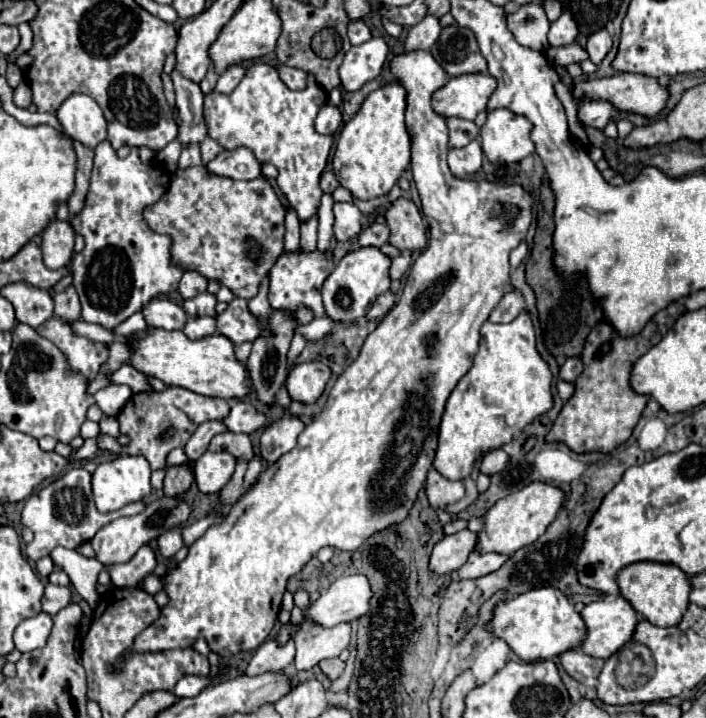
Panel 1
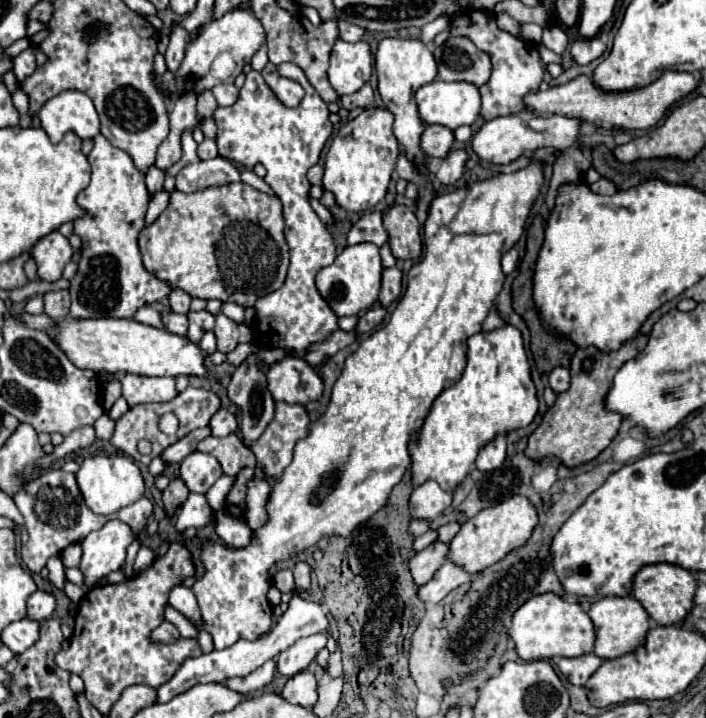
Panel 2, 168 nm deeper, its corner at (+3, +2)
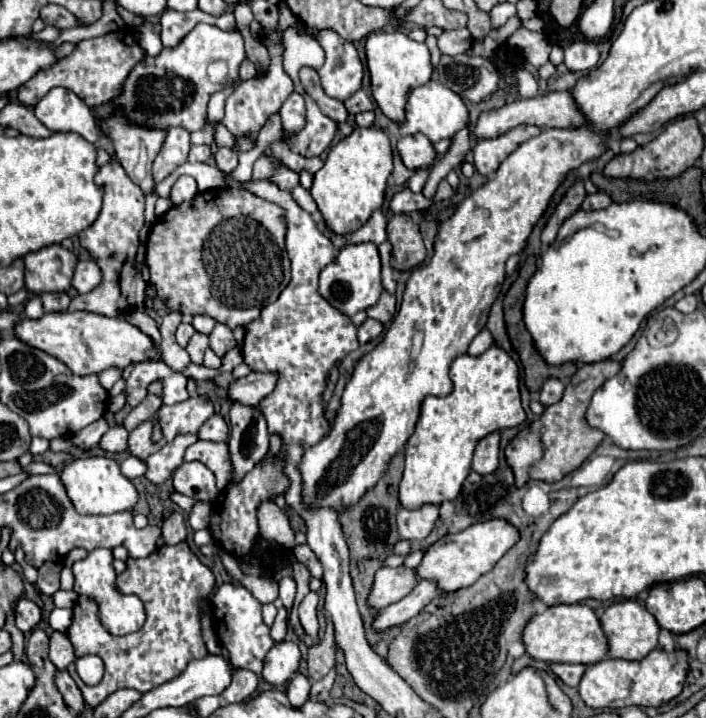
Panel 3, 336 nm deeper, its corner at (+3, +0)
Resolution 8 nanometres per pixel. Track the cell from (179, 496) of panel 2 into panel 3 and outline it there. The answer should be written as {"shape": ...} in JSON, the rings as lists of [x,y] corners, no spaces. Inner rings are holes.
{"shape":[[[172,512],[162,524],[162,536],[166,544],[178,544],[186,538],[186,526],[180,512]]]}

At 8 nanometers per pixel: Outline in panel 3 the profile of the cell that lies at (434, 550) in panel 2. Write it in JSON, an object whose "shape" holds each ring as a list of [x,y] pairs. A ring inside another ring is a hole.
{"shape":[[[384,566],[376,572],[368,604],[376,610],[382,610],[388,604],[394,604],[394,602],[402,600],[406,594],[410,594],[418,582],[420,582],[420,578],[416,574],[416,568]]]}

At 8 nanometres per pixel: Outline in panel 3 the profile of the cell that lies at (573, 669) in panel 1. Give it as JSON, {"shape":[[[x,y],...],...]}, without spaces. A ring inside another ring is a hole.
{"shape":[[[552,664],[552,672],[566,684],[566,686],[578,686],[582,674],[586,672],[586,664]]]}

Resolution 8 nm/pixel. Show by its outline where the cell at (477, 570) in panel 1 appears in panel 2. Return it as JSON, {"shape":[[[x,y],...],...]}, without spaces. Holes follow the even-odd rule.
{"shape":[[[444,562],[436,570],[434,578],[428,584],[424,584],[424,586],[418,588],[418,600],[422,600],[424,604],[436,604],[448,592],[452,592],[454,588],[458,588],[464,582],[470,582],[470,580],[472,580],[472,576],[466,574],[460,566],[454,566],[452,562]]]}

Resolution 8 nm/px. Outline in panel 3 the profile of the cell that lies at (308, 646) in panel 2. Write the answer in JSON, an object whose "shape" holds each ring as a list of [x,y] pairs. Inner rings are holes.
{"shape":[[[278,642],[266,654],[262,678],[272,686],[282,686],[298,672],[300,660],[302,654],[296,642]]]}

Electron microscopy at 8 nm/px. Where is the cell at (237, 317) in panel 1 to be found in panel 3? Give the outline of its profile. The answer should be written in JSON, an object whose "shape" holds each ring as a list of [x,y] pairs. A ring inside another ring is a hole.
{"shape":[[[216,324],[214,330],[210,332],[210,348],[222,358],[228,350],[232,350],[234,346],[238,346],[232,330],[226,324]]]}

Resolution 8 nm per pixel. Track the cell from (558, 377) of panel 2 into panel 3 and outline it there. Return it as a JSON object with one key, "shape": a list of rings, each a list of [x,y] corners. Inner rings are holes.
{"shape":[[[548,378],[540,390],[540,402],[544,406],[550,406],[550,404],[556,404],[564,394],[564,384],[558,380],[558,378]]]}

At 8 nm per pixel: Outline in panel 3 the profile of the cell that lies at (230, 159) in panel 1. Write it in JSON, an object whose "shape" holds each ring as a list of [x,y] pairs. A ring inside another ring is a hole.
{"shape":[[[180,176],[180,178],[176,180],[176,184],[172,186],[170,198],[172,198],[174,204],[182,204],[182,202],[186,202],[186,200],[192,200],[192,198],[196,196],[196,192],[198,192],[196,180],[194,180],[192,176]]]}

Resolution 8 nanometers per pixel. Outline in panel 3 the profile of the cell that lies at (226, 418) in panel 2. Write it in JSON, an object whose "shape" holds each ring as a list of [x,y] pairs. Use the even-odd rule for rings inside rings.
{"shape":[[[214,414],[212,418],[208,418],[204,422],[204,426],[198,432],[198,438],[200,440],[210,440],[210,442],[226,442],[228,432],[230,432],[230,426],[226,424],[226,420],[220,414]]]}

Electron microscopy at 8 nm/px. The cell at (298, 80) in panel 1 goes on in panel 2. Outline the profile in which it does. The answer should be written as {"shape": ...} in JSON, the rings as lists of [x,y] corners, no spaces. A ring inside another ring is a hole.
{"shape":[[[268,62],[260,74],[262,74],[266,84],[272,88],[272,92],[278,96],[278,100],[284,106],[294,108],[294,106],[298,106],[302,102],[302,98],[304,98],[302,86],[298,82],[294,82],[294,80],[288,80],[288,78],[280,76],[278,68],[272,62]]]}

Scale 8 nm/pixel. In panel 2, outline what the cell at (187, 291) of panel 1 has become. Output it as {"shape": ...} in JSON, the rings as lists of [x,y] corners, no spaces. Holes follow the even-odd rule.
{"shape":[[[172,290],[172,294],[168,296],[170,298],[170,308],[176,312],[176,314],[188,314],[190,310],[190,296],[182,290]]]}

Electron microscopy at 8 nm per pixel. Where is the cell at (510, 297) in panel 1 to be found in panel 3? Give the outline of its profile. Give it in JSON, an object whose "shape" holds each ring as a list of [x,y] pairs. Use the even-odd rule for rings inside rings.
{"shape":[[[482,330],[474,340],[472,340],[472,344],[470,344],[470,348],[468,348],[468,352],[472,354],[472,356],[478,356],[478,352],[484,352],[486,348],[490,348],[494,344],[494,338],[492,338],[492,334],[490,334],[490,330]]]}

